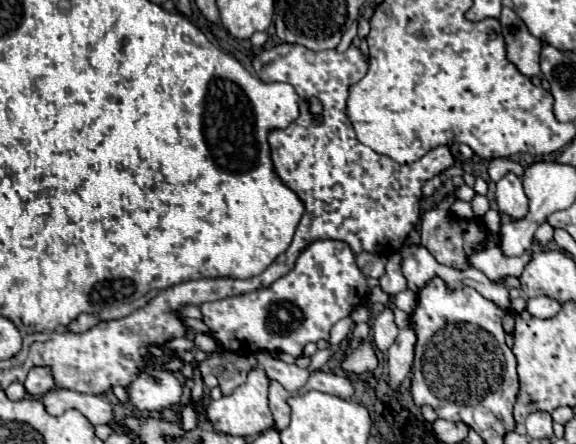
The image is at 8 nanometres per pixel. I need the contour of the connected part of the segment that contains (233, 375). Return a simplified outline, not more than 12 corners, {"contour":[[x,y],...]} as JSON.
{"contour":[[234,352],[200,364],[218,378],[224,396],[244,384],[258,366],[254,356]]}

